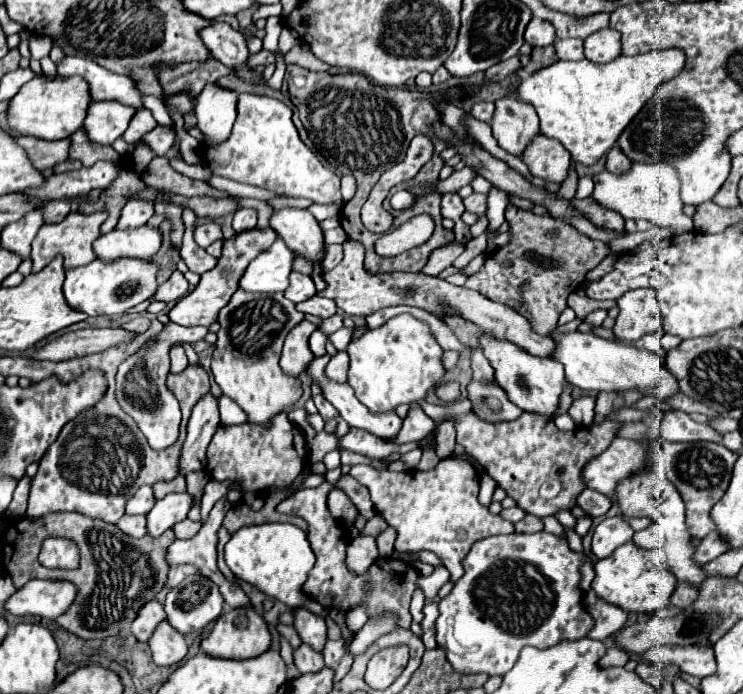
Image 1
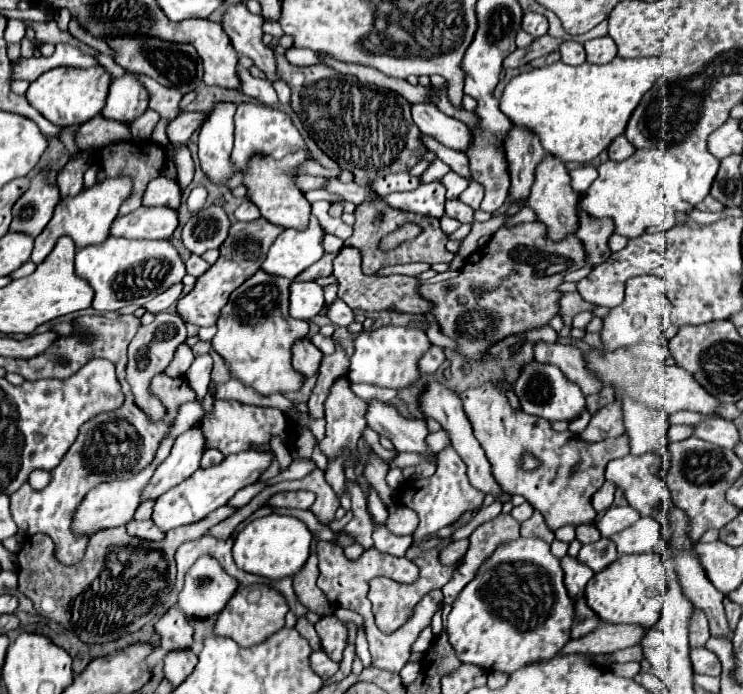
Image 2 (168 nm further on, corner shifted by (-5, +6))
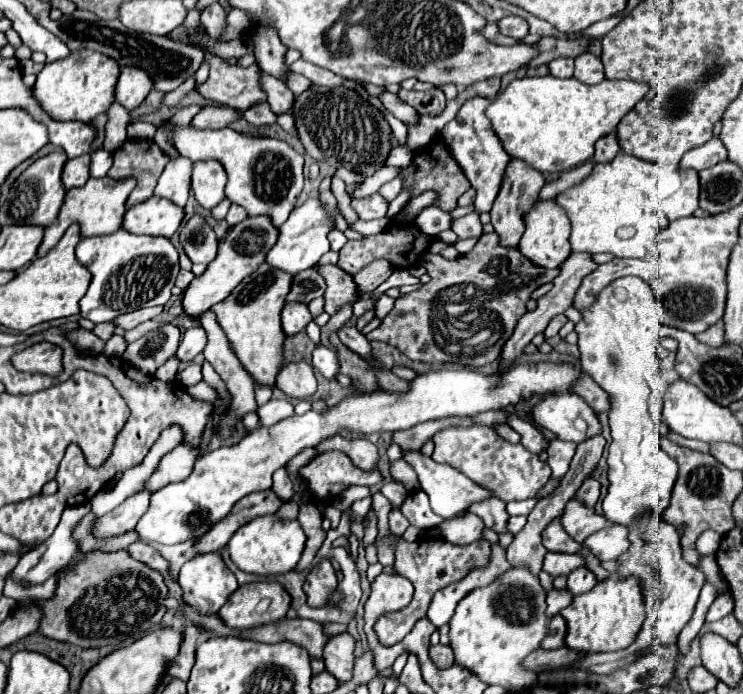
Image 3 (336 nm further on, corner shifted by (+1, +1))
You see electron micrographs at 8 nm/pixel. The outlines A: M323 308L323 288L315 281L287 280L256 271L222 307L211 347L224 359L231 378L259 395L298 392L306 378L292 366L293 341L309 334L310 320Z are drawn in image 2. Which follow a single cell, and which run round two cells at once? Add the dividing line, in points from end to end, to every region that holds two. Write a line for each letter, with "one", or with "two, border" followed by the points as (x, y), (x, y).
A: two, border (291, 280), (288, 287), (289, 313), (296, 318), (309, 321)

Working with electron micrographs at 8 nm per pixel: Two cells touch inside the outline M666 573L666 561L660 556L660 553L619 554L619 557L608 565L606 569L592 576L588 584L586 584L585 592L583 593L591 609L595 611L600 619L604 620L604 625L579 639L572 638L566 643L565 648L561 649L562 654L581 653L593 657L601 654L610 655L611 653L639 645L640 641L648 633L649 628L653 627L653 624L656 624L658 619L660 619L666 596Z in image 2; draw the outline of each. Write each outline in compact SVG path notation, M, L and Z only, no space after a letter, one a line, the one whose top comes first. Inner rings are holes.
M660 553L619 554L606 569L592 576L583 596L605 623L636 624L651 628L662 613L667 588L666 573L666 561Z
M604 623L595 631L579 639L571 639L561 649L562 654L581 653L588 656L611 654L635 645L648 633L649 628L636 624Z

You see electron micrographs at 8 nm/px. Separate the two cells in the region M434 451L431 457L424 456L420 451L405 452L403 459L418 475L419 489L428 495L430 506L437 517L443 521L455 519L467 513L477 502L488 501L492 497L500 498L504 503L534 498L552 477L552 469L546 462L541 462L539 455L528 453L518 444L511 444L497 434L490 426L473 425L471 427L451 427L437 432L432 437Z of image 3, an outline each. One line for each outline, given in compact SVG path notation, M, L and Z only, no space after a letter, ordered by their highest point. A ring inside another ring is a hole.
M473 425L446 428L437 432L432 440L434 451L431 458L434 462L457 468L476 484L492 491L504 503L534 498L552 477L552 469L546 462L540 461L539 455L528 453L520 443L506 441L494 427Z
M420 451L405 452L403 453L403 459L416 471L420 482L419 489L428 495L433 513L437 517L441 517L443 521L455 519L455 517L467 513L475 503L488 501L490 498L495 497L492 491L476 484L476 482L467 478L465 474L462 474L462 471L450 465L434 462L431 457L424 456Z

